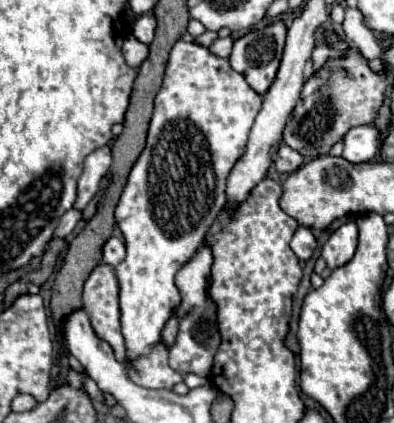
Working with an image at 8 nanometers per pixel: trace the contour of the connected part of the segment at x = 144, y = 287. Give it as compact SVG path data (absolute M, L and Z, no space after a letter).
M179 40L167 62L163 86L155 96L155 112L149 126L147 146L135 162L127 186L115 208L115 220L127 242L127 256L115 268L119 282L119 306L121 306L121 334L125 338L127 376L137 386L153 390L171 390L183 380L167 364L167 346L161 342L161 330L179 306L181 296L175 286L175 272L193 258L203 244L209 226L225 206L225 180L233 164L241 158L247 146L247 136L263 98L245 82L245 78L229 66L229 60L217 58L207 48Z

